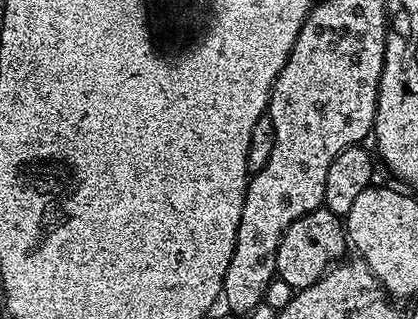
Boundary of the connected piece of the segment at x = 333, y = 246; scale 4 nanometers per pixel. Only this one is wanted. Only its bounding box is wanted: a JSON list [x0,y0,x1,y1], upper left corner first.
[275,209,347,291]

